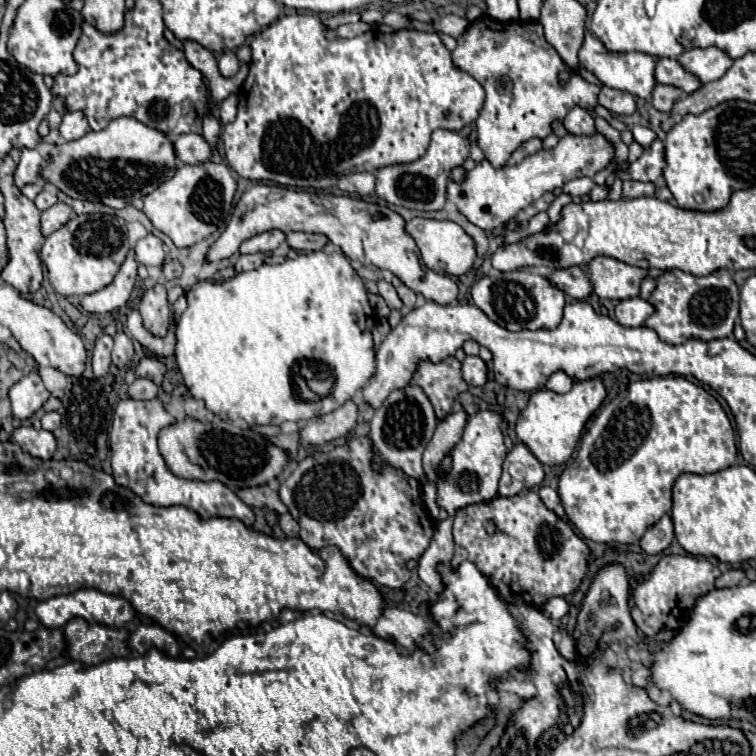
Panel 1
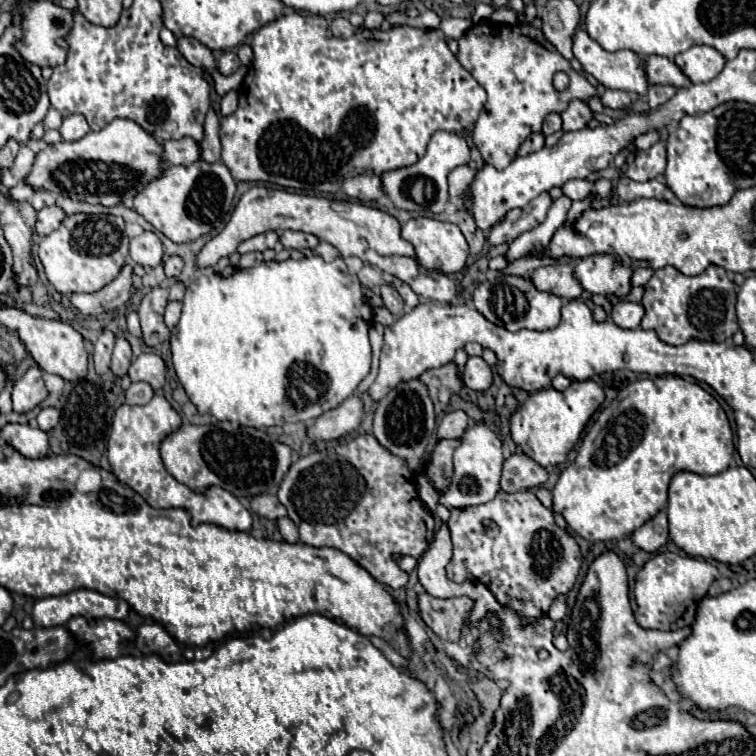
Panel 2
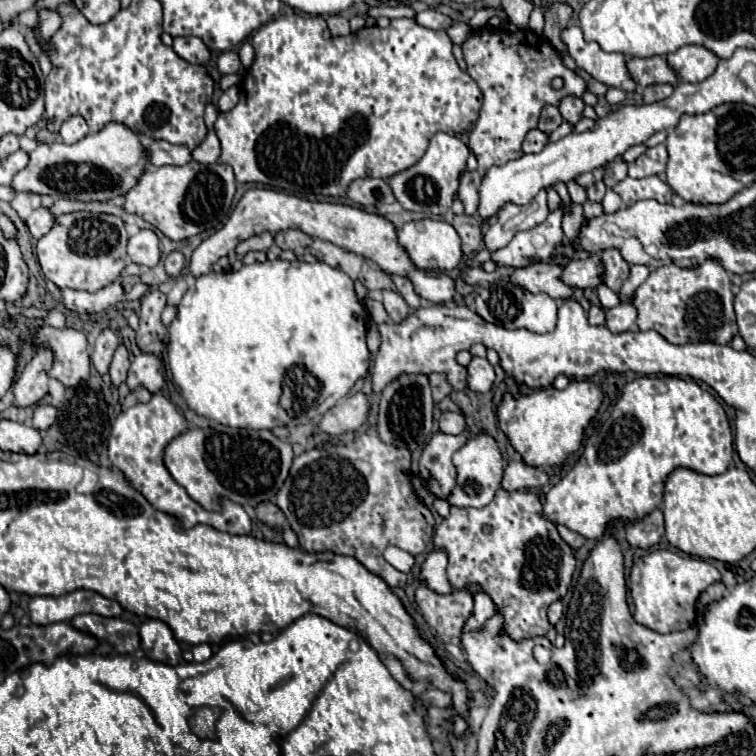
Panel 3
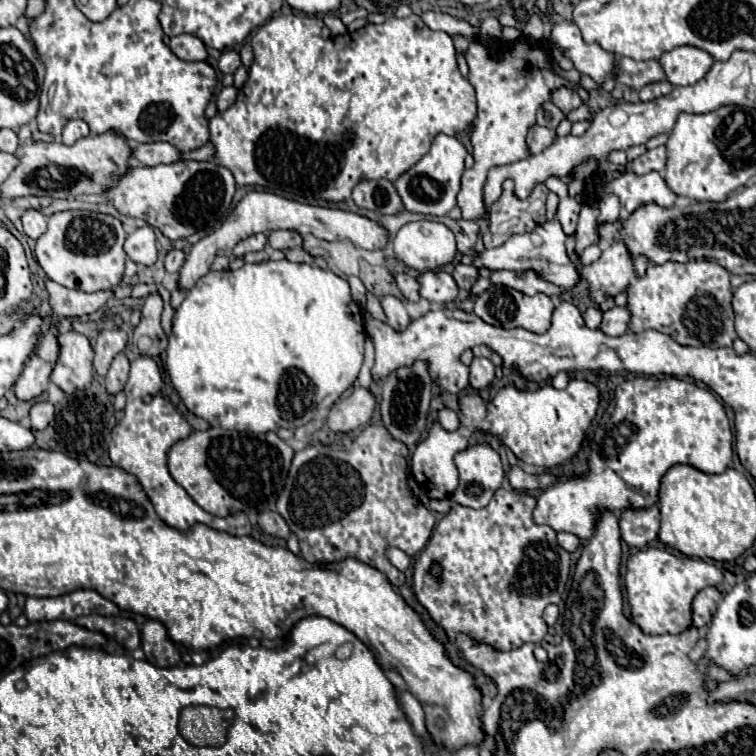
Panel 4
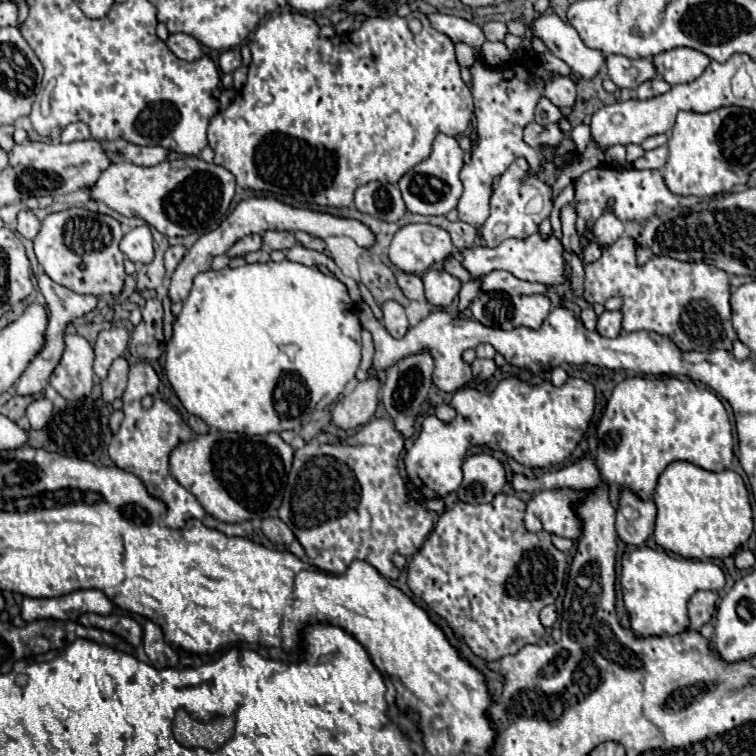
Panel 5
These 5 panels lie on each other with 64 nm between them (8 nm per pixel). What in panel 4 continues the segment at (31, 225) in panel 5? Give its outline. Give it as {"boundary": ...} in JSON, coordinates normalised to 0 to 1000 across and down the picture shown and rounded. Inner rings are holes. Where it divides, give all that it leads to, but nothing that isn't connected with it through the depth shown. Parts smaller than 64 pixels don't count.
{"boundary":[[[34,278],[29,283],[29,299],[32,299],[32,307],[48,317],[61,307],[63,291],[53,278]]]}

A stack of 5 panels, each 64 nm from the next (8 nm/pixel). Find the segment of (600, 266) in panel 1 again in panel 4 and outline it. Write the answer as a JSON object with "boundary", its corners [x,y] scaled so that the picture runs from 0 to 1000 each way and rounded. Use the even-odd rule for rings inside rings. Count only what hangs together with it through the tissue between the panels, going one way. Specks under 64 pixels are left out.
{"boundary":[[[730,288],[714,299],[709,299],[704,307],[693,307],[693,310],[683,310],[677,312],[669,323],[651,328],[651,331],[640,331],[635,336],[627,339],[627,352],[630,354],[648,354],[648,357],[680,357],[680,360],[693,360],[698,354],[709,357],[717,368],[722,368],[725,373],[751,384],[759,381],[767,373],[767,352],[762,347],[757,347],[749,336],[749,328],[743,328],[743,299],[738,294],[738,288]]]}

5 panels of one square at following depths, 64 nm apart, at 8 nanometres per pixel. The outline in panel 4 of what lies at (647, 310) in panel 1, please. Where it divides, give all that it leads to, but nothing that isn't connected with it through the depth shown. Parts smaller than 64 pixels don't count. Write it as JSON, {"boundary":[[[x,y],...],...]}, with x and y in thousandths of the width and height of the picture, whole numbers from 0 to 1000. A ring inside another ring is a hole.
{"boundary":[[[815,405],[815,407],[799,413],[794,437],[802,439],[804,444],[823,444],[823,442],[828,442],[828,439],[833,437],[833,434],[831,434],[833,421],[836,421],[836,418],[833,418],[833,413],[831,413],[828,405],[825,405],[825,407]]]}

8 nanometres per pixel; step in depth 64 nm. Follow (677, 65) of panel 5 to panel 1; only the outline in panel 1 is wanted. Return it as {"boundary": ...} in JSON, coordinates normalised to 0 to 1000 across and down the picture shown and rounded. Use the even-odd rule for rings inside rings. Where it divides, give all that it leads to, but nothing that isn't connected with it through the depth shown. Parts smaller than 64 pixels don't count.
{"boundary":[[[915,63],[905,69],[897,79],[910,95],[921,98],[931,111],[950,106],[971,85],[971,79],[952,63]]]}

